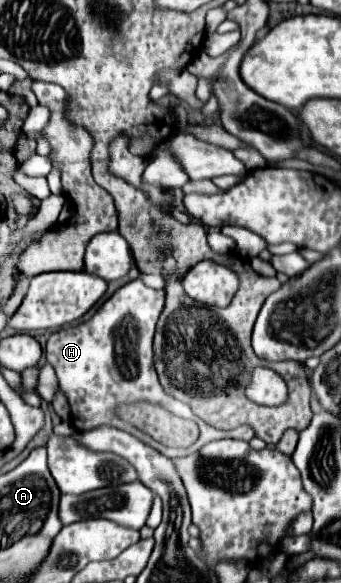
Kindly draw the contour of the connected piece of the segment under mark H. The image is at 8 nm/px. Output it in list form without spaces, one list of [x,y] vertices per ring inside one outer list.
[[[134,279],[106,299],[88,321],[54,331],[50,335],[46,343],[46,355],[56,369],[58,385],[68,397],[76,431],[110,423],[118,429],[130,429],[138,439],[160,451],[160,443],[114,415],[114,409],[132,401],[152,401],[158,405],[164,403],[164,399],[170,399],[162,393],[162,385],[152,361],[152,337],[164,307],[164,295],[164,289],[156,291],[146,287],[142,279]]]

